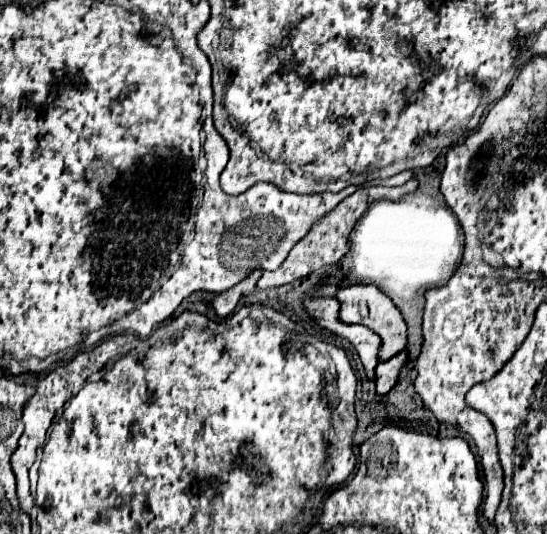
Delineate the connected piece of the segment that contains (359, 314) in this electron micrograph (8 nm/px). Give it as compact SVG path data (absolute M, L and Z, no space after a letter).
M350 285L342 291L338 291L338 301L340 301L340 319L344 323L360 323L370 327L374 333L382 337L382 349L380 349L380 361L386 361L394 357L396 353L406 349L408 333L406 333L406 323L396 309L396 305L386 297L378 287L374 285Z

